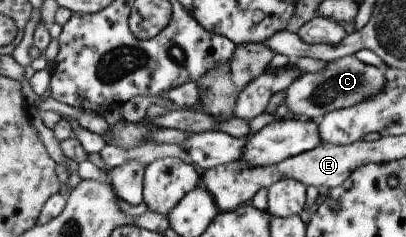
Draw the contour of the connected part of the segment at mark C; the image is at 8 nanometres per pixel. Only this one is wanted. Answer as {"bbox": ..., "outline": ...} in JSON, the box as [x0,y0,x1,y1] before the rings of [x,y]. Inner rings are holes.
{"bbox":[284,55,383,121],"outline":[[[346,55],[336,60],[327,62],[326,67],[317,72],[301,73],[284,90],[285,105],[294,116],[306,116],[306,118],[318,121],[329,112],[354,106],[366,97],[375,95],[383,87],[383,70],[378,67],[364,64],[353,55]]]}

